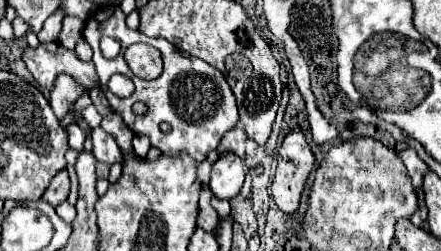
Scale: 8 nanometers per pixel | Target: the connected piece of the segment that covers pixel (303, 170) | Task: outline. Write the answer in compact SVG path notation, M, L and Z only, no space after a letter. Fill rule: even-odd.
M288 133L278 149L278 169L272 181L272 197L284 213L294 213L298 209L312 165L314 153L306 143L304 133Z

